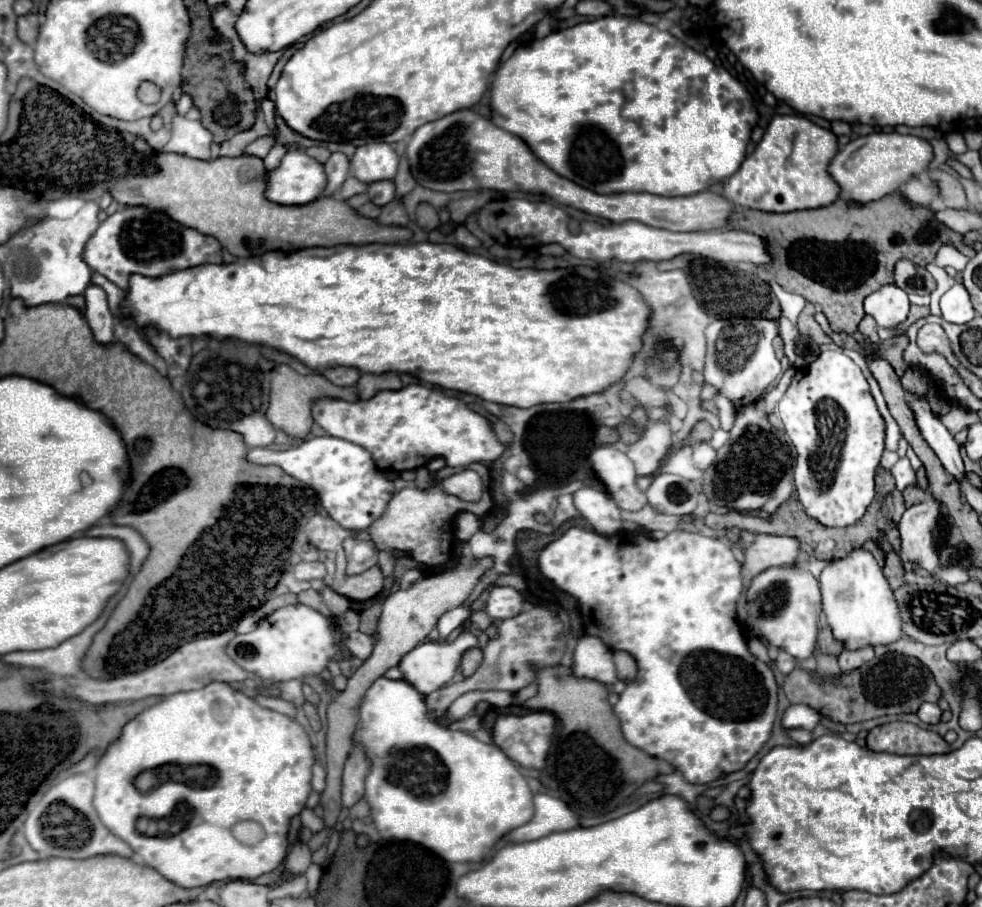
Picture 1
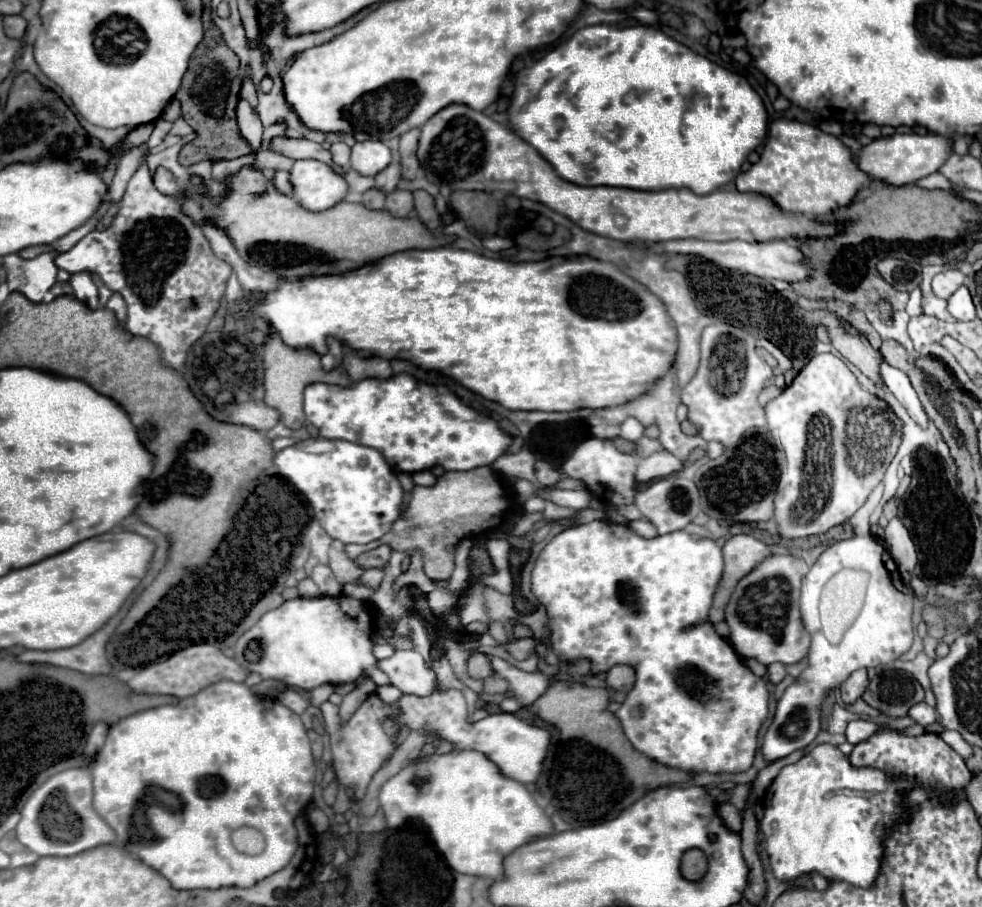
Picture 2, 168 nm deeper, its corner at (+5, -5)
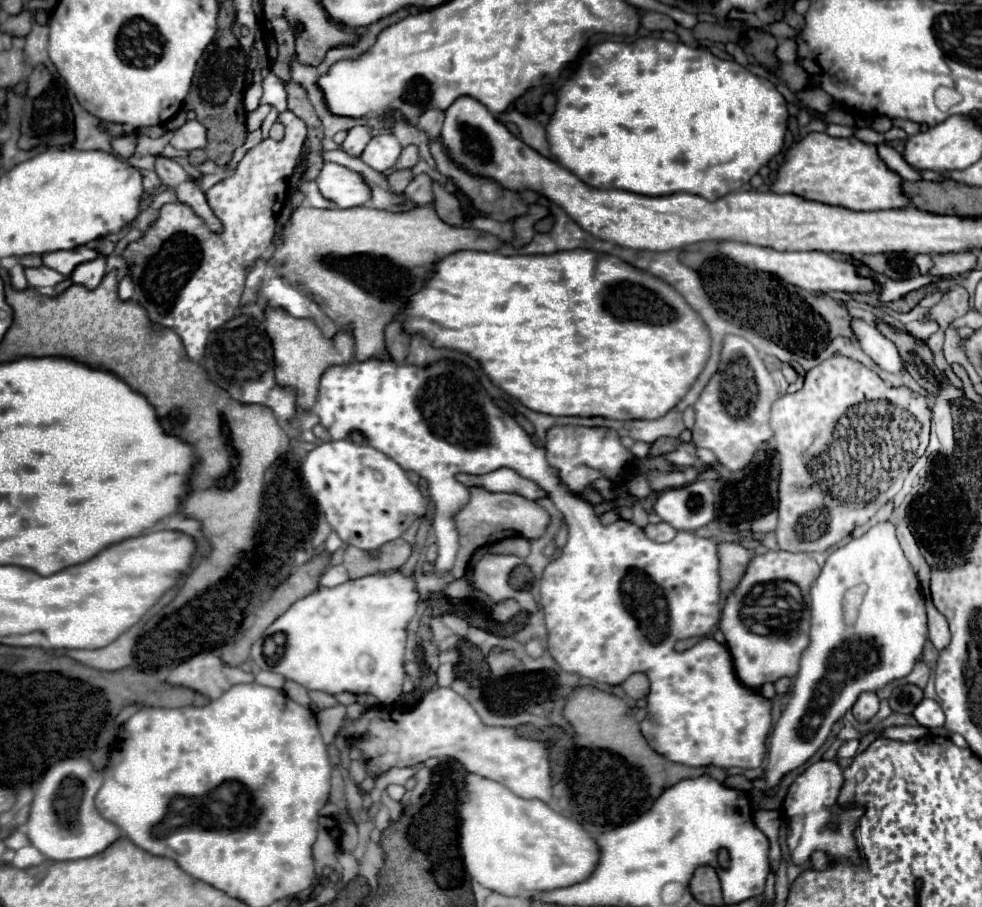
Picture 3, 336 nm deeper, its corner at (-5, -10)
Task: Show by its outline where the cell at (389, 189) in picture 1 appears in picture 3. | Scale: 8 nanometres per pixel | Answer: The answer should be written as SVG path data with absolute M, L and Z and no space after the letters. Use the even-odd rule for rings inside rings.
M406 146L398 158L396 168L412 168L420 160L418 156L418 146Z

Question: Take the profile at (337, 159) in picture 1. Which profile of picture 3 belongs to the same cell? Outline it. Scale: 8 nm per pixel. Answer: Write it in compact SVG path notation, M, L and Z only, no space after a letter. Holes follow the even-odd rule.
M354 126L352 130L348 130L342 150L348 152L350 156L360 156L370 140L372 140L372 130L368 126Z

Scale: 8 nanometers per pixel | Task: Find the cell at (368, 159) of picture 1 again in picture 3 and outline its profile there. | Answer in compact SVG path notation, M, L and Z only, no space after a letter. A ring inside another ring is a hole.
M378 134L368 142L360 158L374 170L388 172L390 168L394 168L400 152L402 146L394 134Z

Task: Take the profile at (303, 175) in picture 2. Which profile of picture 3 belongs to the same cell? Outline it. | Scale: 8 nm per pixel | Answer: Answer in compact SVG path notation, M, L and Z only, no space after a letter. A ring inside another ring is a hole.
M326 162L316 182L322 196L336 202L338 208L354 208L370 202L370 190L364 178L346 166Z

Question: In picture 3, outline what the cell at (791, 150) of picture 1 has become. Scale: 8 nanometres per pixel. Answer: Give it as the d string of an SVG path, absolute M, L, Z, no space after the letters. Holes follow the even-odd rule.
M812 132L788 150L786 162L780 166L772 190L778 194L796 194L806 200L868 212L906 208L910 198L902 190L902 182L904 178L892 172L878 156L876 144L866 144L856 136L834 138L826 132Z

